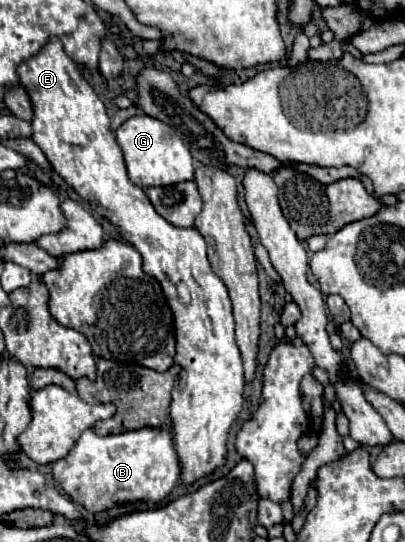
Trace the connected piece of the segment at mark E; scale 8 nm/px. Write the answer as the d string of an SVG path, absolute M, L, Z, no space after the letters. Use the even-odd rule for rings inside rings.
M50 36L48 44L22 62L18 68L20 86L26 88L34 118L32 118L32 140L50 160L52 168L86 200L90 202L100 216L108 218L114 226L118 226L120 234L130 242L140 254L142 254L142 268L146 274L154 276L164 290L164 296L168 298L168 304L174 312L174 324L176 324L176 362L180 364L182 372L178 374L176 386L172 390L172 406L170 406L170 418L172 418L172 432L176 440L176 452L182 460L182 482L192 484L200 476L210 474L214 468L222 466L226 462L226 438L228 430L238 418L238 412L242 410L242 392L244 392L244 370L242 370L242 358L240 350L236 346L234 338L234 318L232 318L232 304L230 296L226 292L226 286L222 280L212 272L208 260L206 260L206 242L202 234L196 228L176 228L170 222L166 222L150 204L146 190L132 184L126 172L126 164L122 158L122 150L114 140L114 134L110 130L110 118L106 114L106 108L98 94L94 92L92 84L84 78L78 64L66 54L62 42L58 36ZM184 282L190 288L190 304L184 306L178 300L176 284Z

